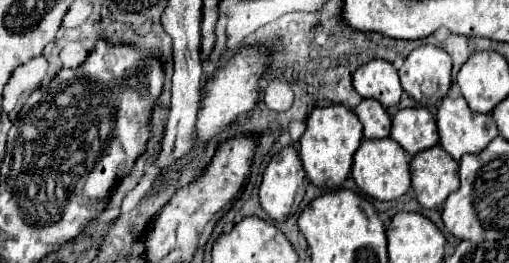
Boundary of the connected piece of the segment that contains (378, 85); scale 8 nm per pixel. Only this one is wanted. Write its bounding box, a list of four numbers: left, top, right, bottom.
[353,60,401,108]

